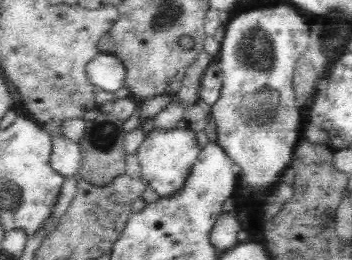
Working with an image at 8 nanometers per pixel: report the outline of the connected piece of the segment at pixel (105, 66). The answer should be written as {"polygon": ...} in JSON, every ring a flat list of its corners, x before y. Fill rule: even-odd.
{"polygon":[[98,53,87,64,86,72,90,82,100,90,116,93,125,86,127,70,116,55]]}

